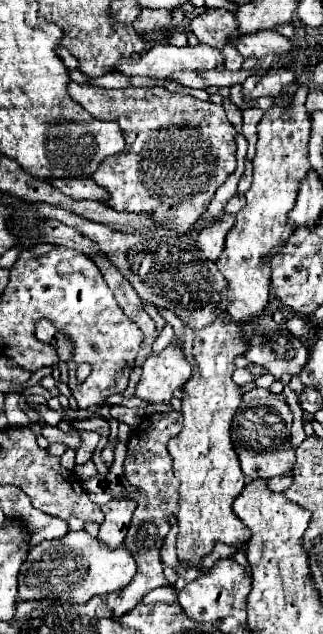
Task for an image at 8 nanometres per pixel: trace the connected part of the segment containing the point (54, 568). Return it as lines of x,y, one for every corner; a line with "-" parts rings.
70,531
62,539
42,541
30,549
20,569
18,597
88,603
94,595
124,589
134,577
134,571
136,559
124,545
118,549
108,549
98,537
90,537
86,531

